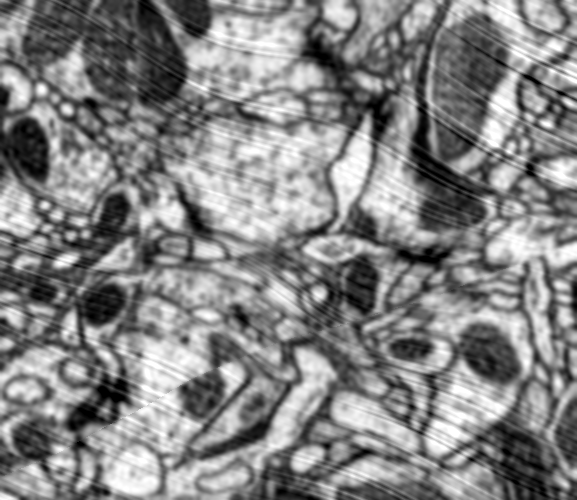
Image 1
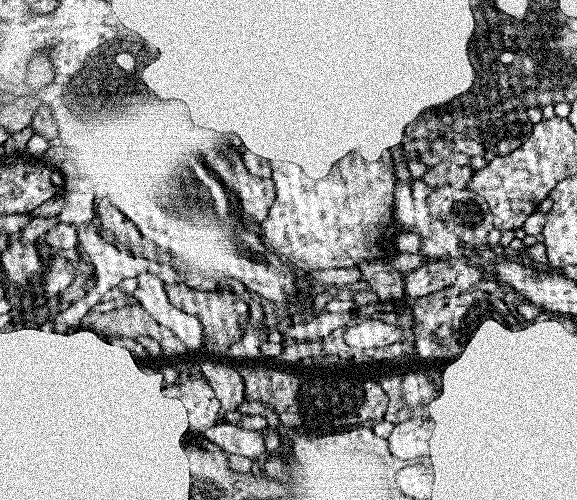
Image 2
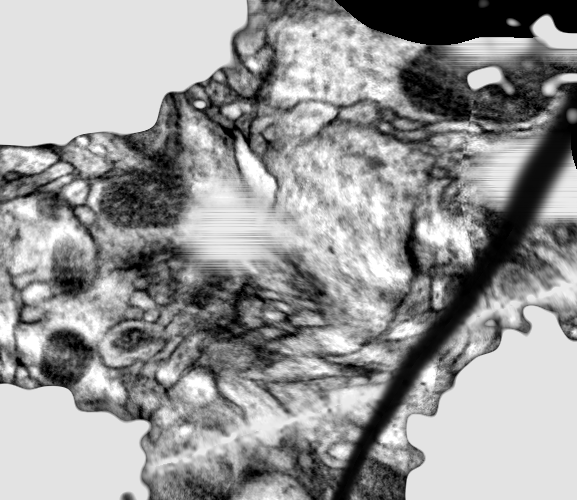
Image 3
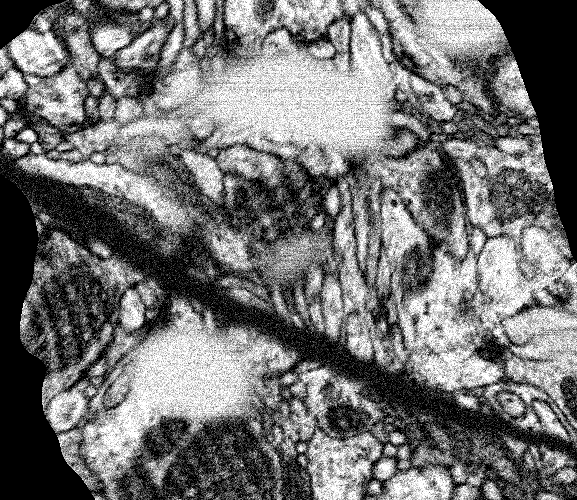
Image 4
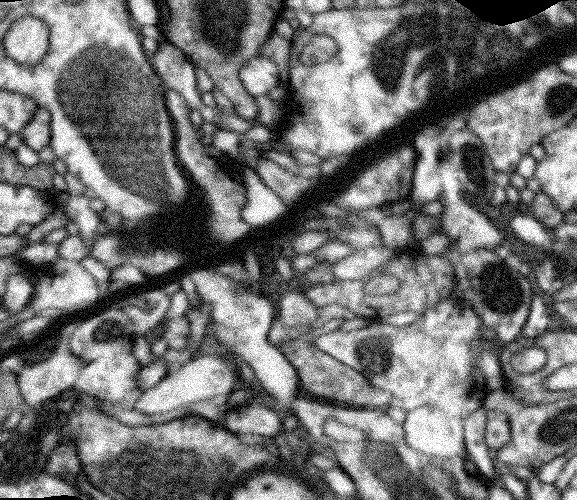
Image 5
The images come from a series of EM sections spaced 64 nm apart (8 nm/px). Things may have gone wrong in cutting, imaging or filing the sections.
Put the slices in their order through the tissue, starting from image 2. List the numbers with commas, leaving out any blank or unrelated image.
2, 4, 5, 1, 3

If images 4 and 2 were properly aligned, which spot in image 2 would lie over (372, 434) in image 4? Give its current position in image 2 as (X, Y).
(502, 230)

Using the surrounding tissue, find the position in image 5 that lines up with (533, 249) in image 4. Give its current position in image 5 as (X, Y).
(430, 469)

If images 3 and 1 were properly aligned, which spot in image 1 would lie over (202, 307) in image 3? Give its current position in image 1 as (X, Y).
(363, 310)

